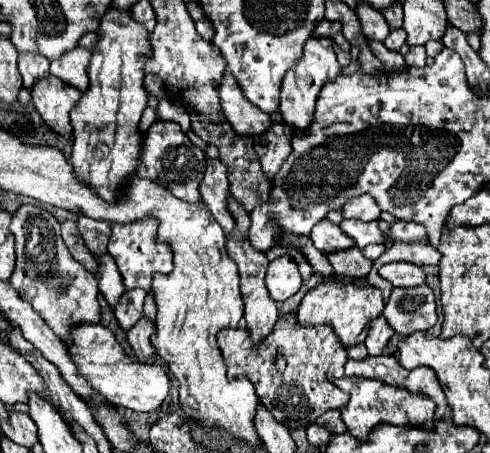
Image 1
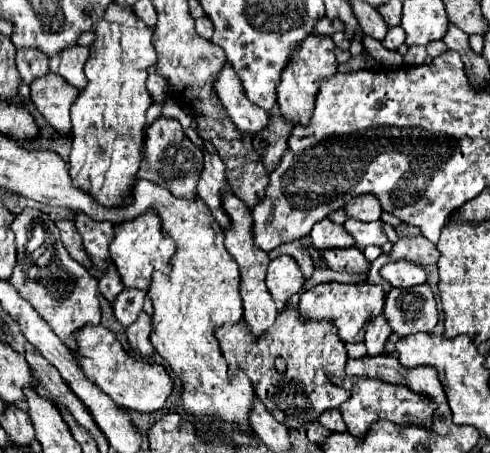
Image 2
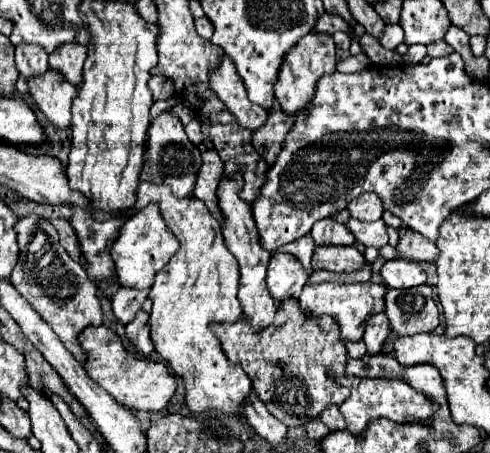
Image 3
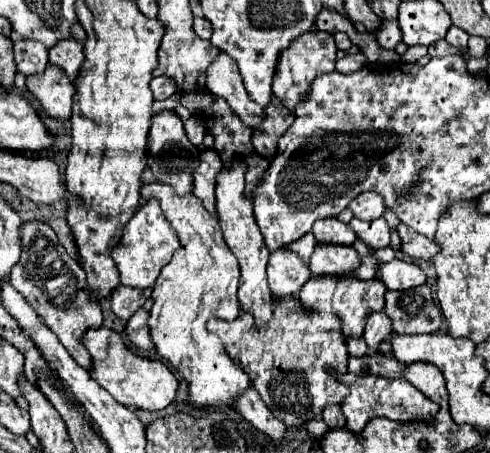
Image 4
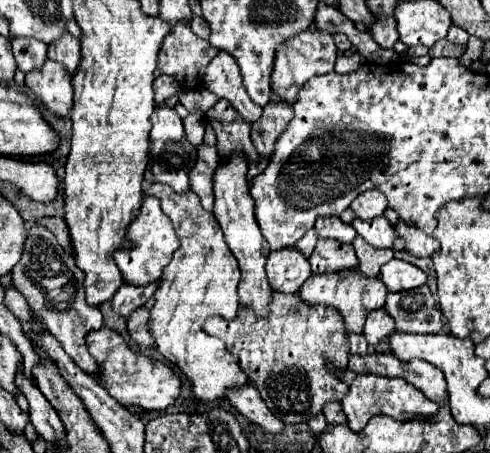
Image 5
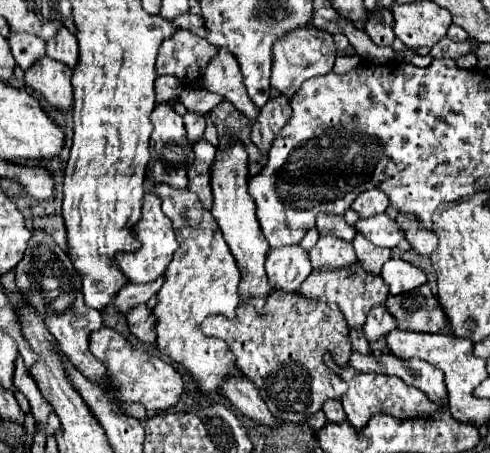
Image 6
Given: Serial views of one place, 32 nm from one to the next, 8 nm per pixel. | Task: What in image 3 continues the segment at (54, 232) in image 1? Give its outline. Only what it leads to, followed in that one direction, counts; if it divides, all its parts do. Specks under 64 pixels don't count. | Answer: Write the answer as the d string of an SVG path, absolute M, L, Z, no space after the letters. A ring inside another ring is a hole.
M28 214L18 218L14 224L18 234L18 264L12 270L10 282L24 296L32 308L42 316L42 320L56 332L56 336L64 342L64 346L74 354L78 362L84 362L86 356L80 350L78 334L86 326L102 324L102 310L98 302L98 288L88 278L84 266L74 262L68 252L62 248L58 240L58 230L52 226L48 218L40 218L36 214Z

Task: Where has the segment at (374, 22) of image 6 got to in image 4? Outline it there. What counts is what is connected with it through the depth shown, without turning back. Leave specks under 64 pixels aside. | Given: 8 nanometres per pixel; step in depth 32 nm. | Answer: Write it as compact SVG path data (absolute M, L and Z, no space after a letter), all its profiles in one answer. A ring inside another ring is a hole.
M382 22L380 32L376 34L376 40L382 48L396 48L396 44L402 42L402 30L396 22Z

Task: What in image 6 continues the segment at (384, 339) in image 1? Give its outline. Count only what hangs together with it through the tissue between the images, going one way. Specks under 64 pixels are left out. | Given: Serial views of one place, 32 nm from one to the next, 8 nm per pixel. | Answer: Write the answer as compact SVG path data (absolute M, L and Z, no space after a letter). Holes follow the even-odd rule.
M384 306L380 308L372 308L372 312L368 312L368 320L364 324L364 336L366 340L372 344L378 338L390 334L396 328L396 320L392 320L392 316L388 314L388 310Z

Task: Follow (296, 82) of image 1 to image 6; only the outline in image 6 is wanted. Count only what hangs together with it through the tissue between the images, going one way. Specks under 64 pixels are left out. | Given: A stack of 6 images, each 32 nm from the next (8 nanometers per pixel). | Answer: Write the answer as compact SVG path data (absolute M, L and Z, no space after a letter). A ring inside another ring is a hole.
M308 24L308 28L298 28L296 32L290 32L284 40L276 42L274 48L274 66L272 66L272 88L292 100L292 96L298 92L304 80L316 76L316 74L328 74L332 72L336 60L336 46L328 32L320 32L320 28L314 28Z

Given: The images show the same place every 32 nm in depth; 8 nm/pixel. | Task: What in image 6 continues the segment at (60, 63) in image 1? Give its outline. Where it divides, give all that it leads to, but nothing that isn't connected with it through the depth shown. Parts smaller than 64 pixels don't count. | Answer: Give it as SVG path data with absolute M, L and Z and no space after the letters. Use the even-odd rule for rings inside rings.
M62 28L58 32L56 40L46 42L46 56L66 64L68 68L74 68L78 64L78 40L76 40L76 36L72 36L66 28Z

